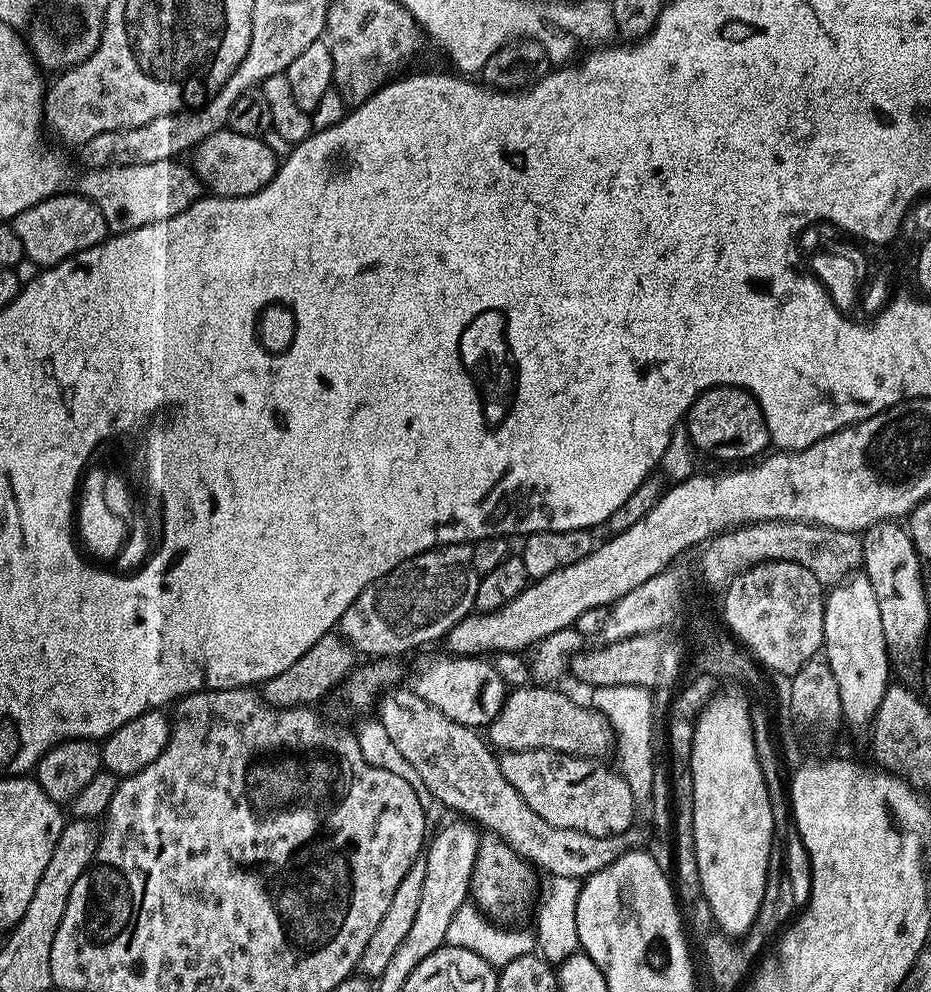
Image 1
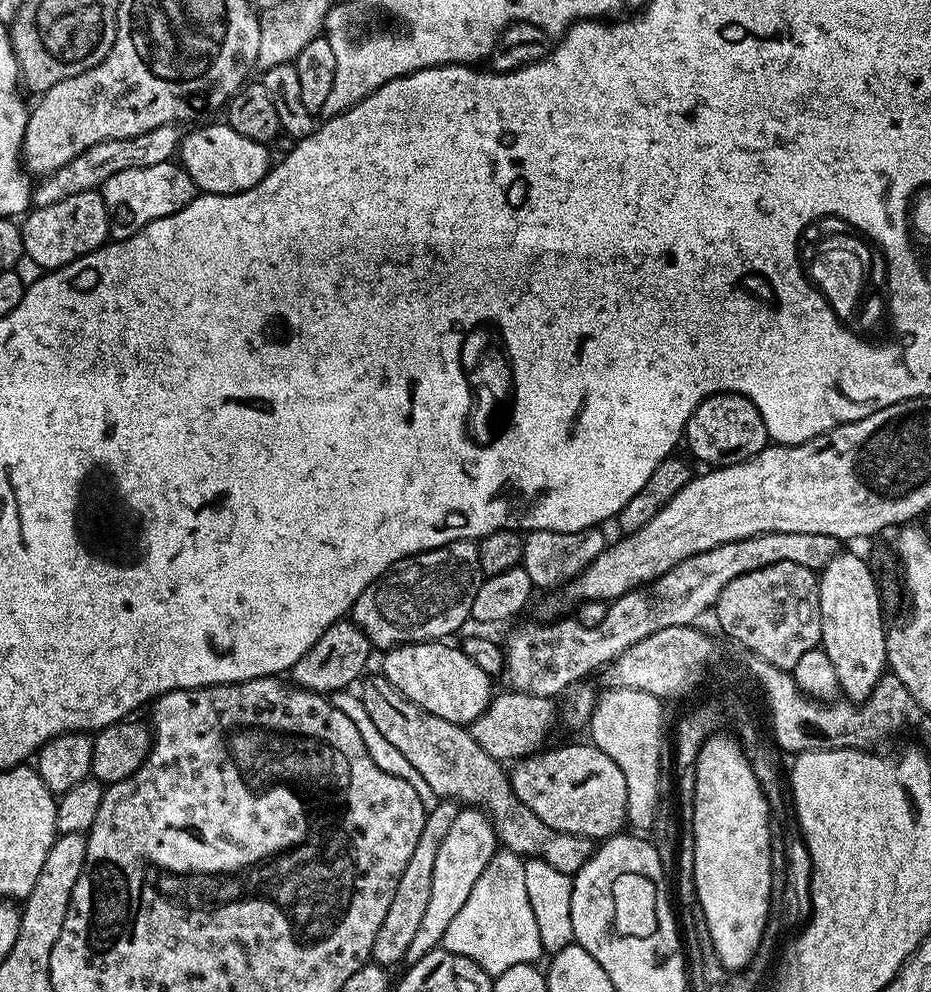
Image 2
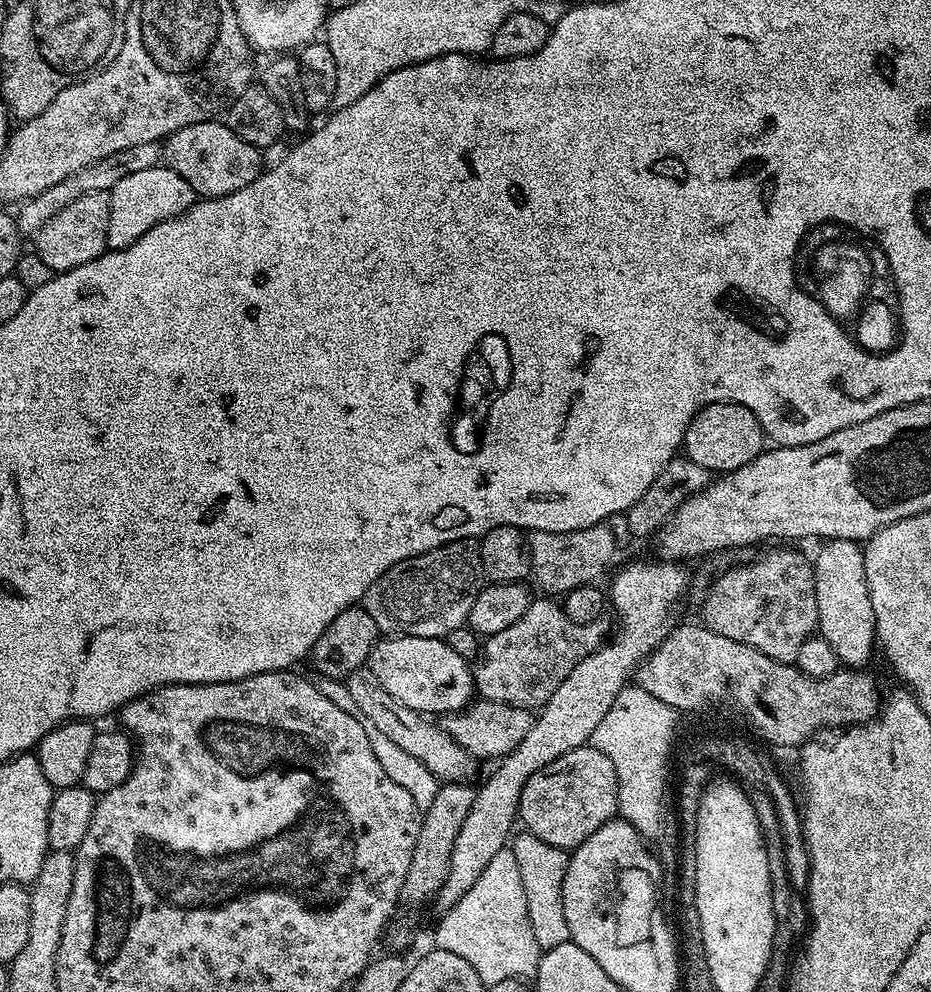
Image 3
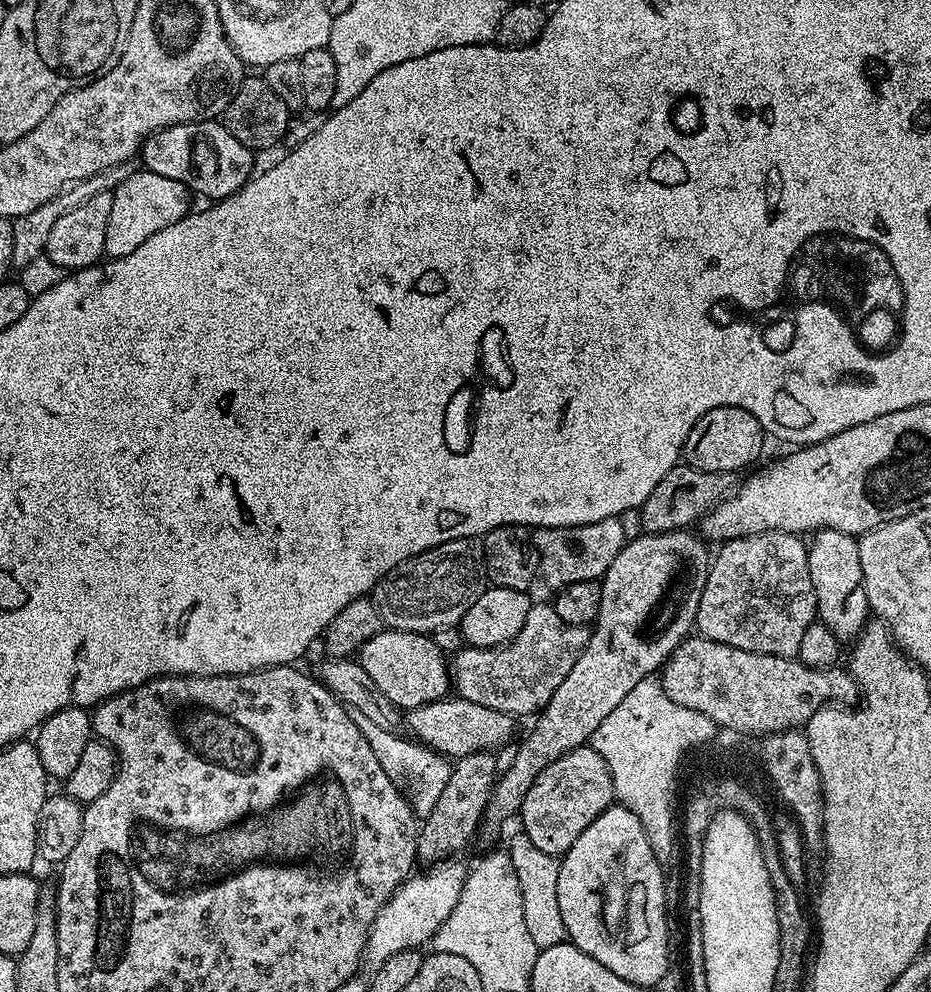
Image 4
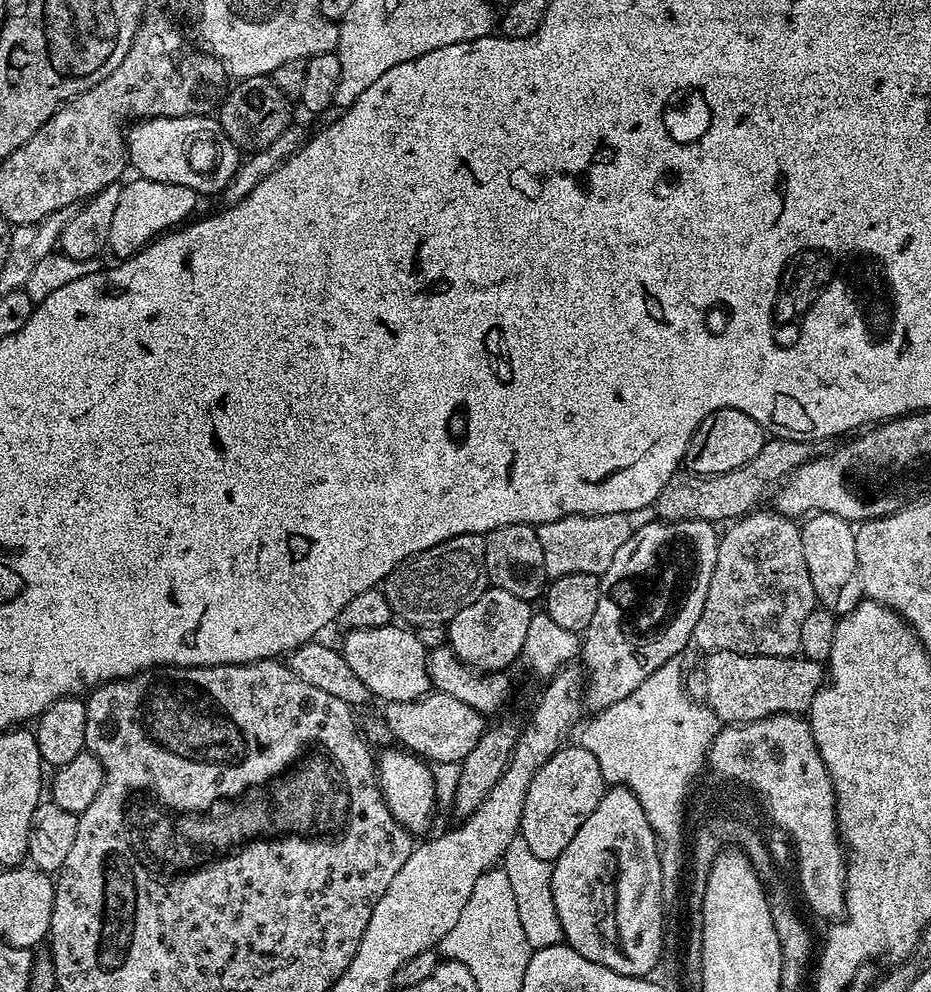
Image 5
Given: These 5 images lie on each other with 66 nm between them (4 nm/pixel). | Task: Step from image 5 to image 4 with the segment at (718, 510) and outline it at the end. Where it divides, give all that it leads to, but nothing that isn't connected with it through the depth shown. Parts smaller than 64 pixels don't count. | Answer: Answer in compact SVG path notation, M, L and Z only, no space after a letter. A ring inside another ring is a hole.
M683 462L674 465L670 474L666 474L666 478L662 478L662 482L650 490L650 498L640 505L638 515L644 527L641 529L645 533L679 532L695 525L714 505L729 495L732 480L734 476L730 472L703 472Z

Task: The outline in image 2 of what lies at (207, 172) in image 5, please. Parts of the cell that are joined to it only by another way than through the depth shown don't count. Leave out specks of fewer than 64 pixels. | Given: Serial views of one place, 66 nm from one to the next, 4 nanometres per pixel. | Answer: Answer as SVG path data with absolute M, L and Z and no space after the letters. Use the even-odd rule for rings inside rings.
M220 122L196 128L193 132L185 131L178 149L178 163L186 170L186 174L190 174L201 193L233 196L262 182L270 167L268 151L269 145L254 142L254 138L245 138L227 122Z

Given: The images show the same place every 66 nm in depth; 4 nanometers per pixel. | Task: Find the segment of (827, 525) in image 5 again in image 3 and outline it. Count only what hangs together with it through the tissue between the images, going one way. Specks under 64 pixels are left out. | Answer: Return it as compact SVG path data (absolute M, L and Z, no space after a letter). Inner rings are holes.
M824 540L820 553L812 560L814 574L814 590L818 598L818 632L830 646L834 646L834 654L841 665L852 670L863 669L863 664L872 656L872 647L877 647L876 623L874 622L874 606L870 606L870 590L866 582L866 566L864 550L854 540Z

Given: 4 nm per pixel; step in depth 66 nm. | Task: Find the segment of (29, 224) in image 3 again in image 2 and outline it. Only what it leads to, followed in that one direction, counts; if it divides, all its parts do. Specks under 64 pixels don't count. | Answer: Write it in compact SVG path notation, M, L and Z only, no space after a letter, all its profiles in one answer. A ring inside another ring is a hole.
M167 124L158 126L158 130L138 134L134 138L98 142L98 146L90 146L90 150L84 150L82 154L78 154L78 158L74 158L66 166L43 177L33 187L32 204L38 208L54 206L54 202L62 202L62 198L70 198L70 194L82 194L99 189L109 178L122 170L169 163L177 155L181 139L181 129L177 125Z

